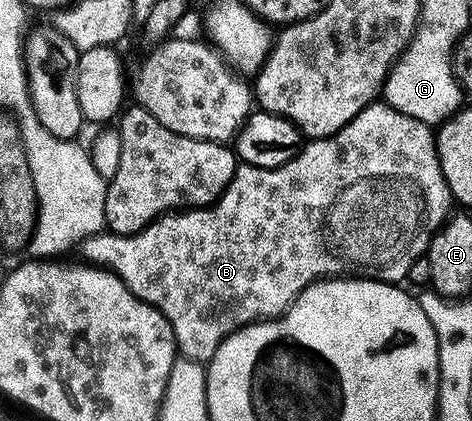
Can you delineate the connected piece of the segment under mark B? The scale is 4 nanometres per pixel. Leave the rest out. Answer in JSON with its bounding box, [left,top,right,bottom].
[80,102,456,364]

